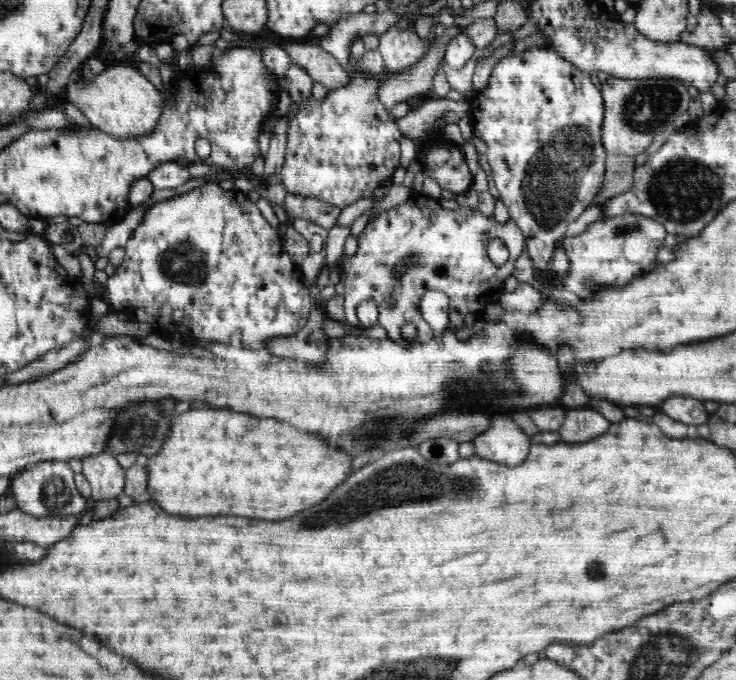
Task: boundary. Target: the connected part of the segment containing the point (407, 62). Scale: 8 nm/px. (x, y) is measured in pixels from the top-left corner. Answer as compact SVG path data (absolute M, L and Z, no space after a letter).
M395 25L379 36L376 48L384 59L384 67L390 73L409 71L426 54L427 41L421 39L413 29L399 29Z

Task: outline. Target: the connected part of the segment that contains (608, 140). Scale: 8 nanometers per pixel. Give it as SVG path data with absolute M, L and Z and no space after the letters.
M610 77L602 84L604 122L602 122L601 142L605 152L636 156L648 148L656 134L673 125L682 114L688 112L691 97L688 85L676 78L648 78L624 80Z

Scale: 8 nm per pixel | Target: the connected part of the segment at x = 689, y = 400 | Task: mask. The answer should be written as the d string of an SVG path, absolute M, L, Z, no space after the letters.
M676 396L668 398L660 408L664 414L668 414L672 420L678 420L682 424L704 424L709 418L709 413L704 407L704 402L691 396Z

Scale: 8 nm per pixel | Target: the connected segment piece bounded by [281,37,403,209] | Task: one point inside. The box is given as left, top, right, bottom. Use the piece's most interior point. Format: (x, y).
(340, 150)

